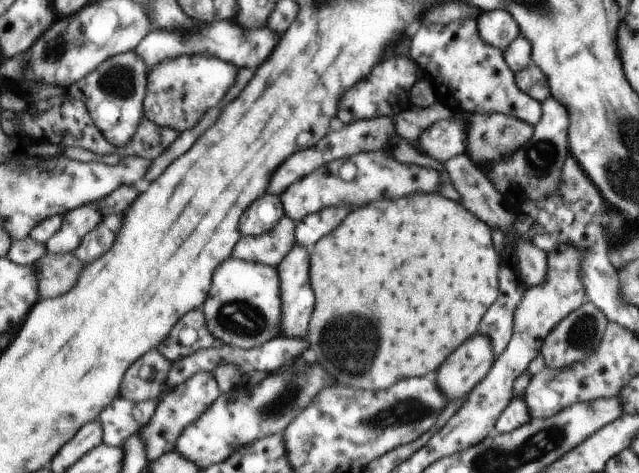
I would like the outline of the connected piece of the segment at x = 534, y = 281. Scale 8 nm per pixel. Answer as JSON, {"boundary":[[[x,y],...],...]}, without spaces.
{"boundary":[[[519,238],[515,240],[513,256],[526,287],[539,286],[545,278],[546,254],[535,248],[533,244],[529,244],[527,240]]]}

